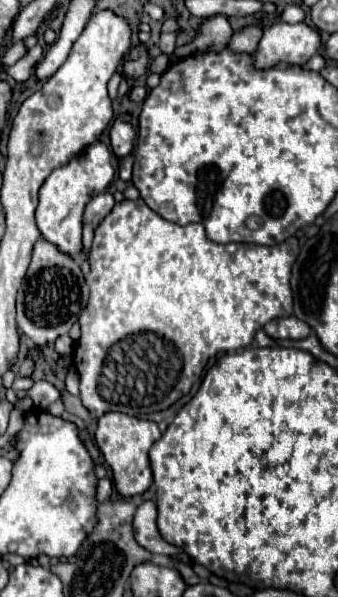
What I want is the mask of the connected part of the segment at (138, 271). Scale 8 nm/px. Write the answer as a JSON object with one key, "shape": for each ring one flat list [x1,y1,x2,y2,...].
{"shape":[[142,199,138,201,124,201,114,205,112,213,98,225,94,233,94,243,90,249,90,267,92,271,86,277,86,283,90,287,90,299,80,315,80,327,82,335,76,341,74,347,74,367,80,375,80,397,84,407,94,415,102,417,106,411,118,411,126,415,140,415,140,413,154,413,168,409,172,403,176,403,182,395,190,393,192,385,200,379,206,361,216,355,218,351,238,351,242,347,248,347,254,341,254,335,258,329,262,329,270,319,292,315,292,289,290,289,290,269,292,261,298,257,298,239,290,237,288,241,282,241,274,247,262,247,256,243,228,243,218,245,206,239,204,225,202,223,190,223,186,227,180,227,176,223,164,221,158,213,154,213]]}

